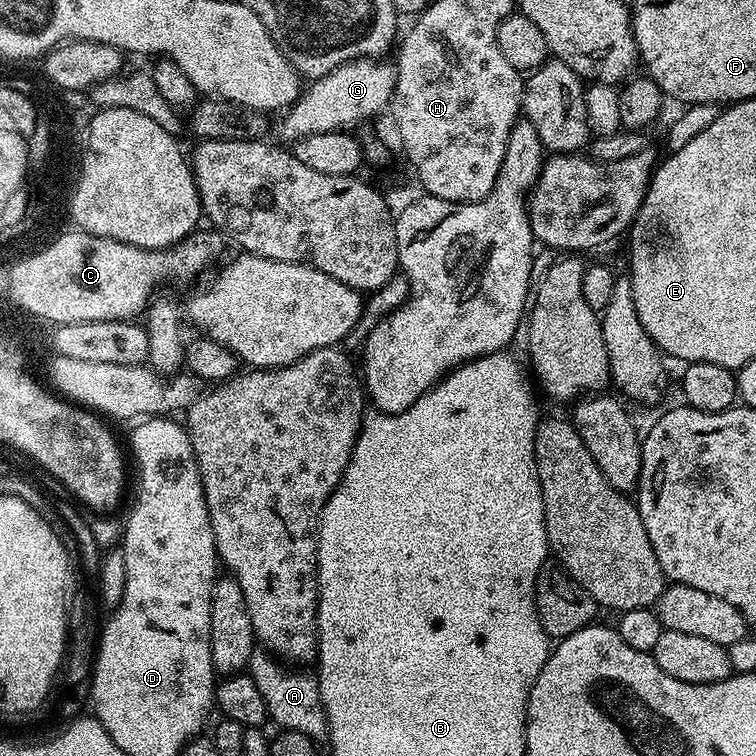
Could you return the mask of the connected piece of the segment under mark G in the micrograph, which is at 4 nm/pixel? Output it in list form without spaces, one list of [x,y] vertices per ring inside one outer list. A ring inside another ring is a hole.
[[[365,58],[351,60],[348,64],[338,66],[330,74],[315,77],[312,84],[301,91],[295,104],[283,113],[280,121],[275,121],[274,132],[284,142],[295,142],[301,136],[322,134],[323,132],[339,132],[351,129],[351,124],[366,120],[375,112],[380,112],[392,103],[394,86],[396,85],[396,66],[384,58]]]

